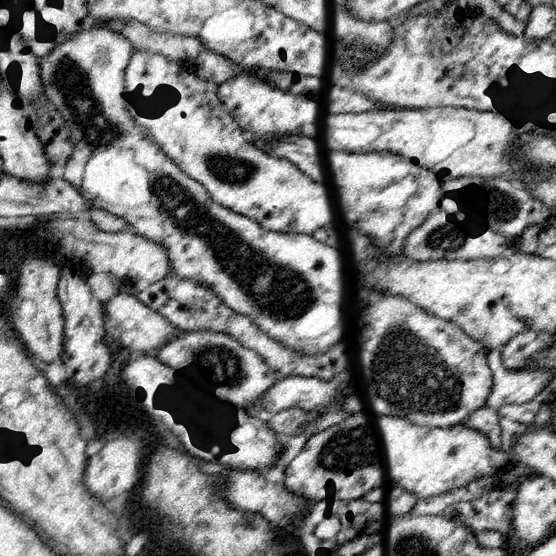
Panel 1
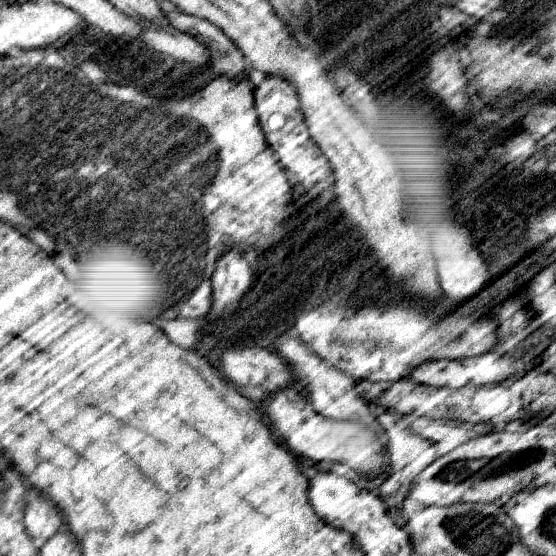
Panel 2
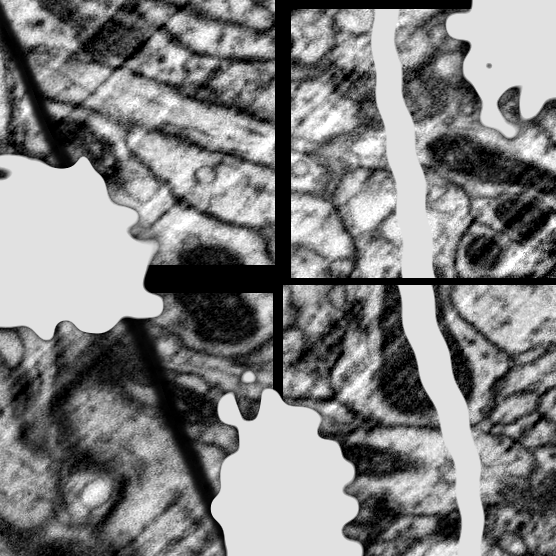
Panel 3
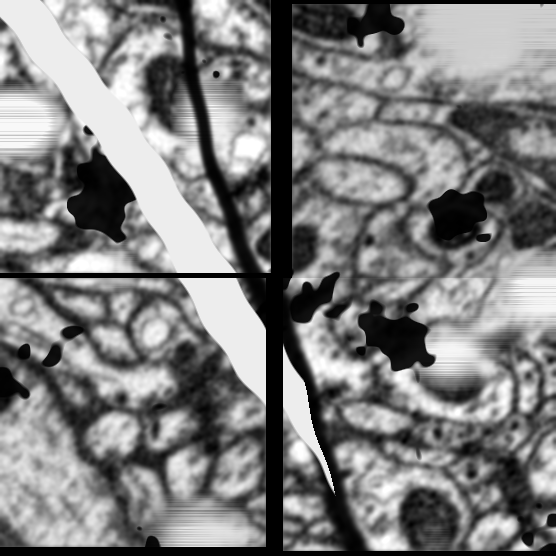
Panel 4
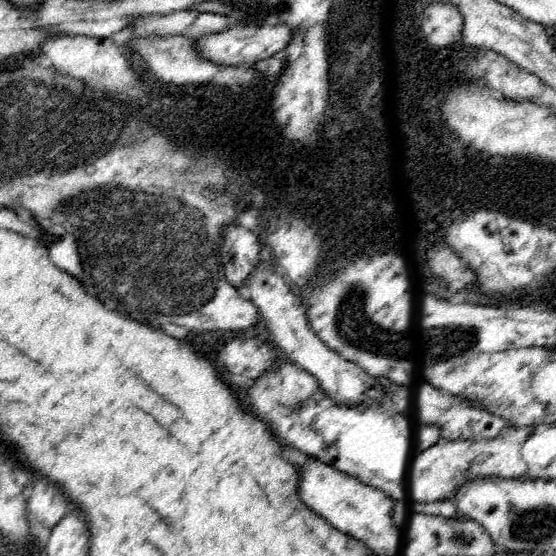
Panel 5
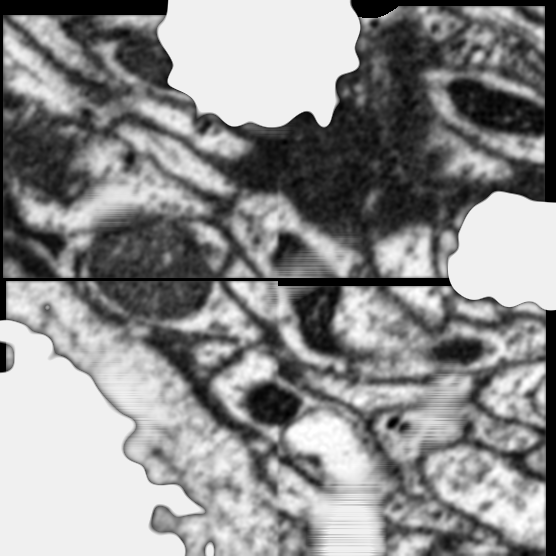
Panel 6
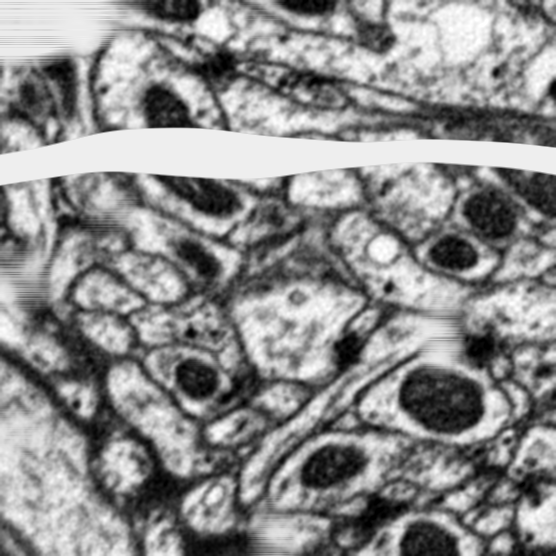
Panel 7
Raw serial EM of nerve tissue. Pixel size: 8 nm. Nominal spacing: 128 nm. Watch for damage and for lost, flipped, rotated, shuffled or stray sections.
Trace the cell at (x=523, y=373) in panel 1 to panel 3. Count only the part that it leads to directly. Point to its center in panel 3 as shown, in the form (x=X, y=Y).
(x=518, y=405)

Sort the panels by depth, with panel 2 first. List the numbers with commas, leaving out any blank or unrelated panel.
2, 5, 6, 3, 1, 7, 4

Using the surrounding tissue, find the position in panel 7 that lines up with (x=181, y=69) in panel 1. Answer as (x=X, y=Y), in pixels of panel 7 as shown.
(x=165, y=59)

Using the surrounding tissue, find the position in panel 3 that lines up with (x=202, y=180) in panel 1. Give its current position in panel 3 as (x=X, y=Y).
(x=160, y=177)

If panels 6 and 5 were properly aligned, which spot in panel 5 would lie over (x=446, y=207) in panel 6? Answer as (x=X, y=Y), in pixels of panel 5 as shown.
(x=431, y=202)

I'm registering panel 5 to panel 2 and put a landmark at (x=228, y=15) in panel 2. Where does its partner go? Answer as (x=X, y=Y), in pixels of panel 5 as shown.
(x=242, y=15)

